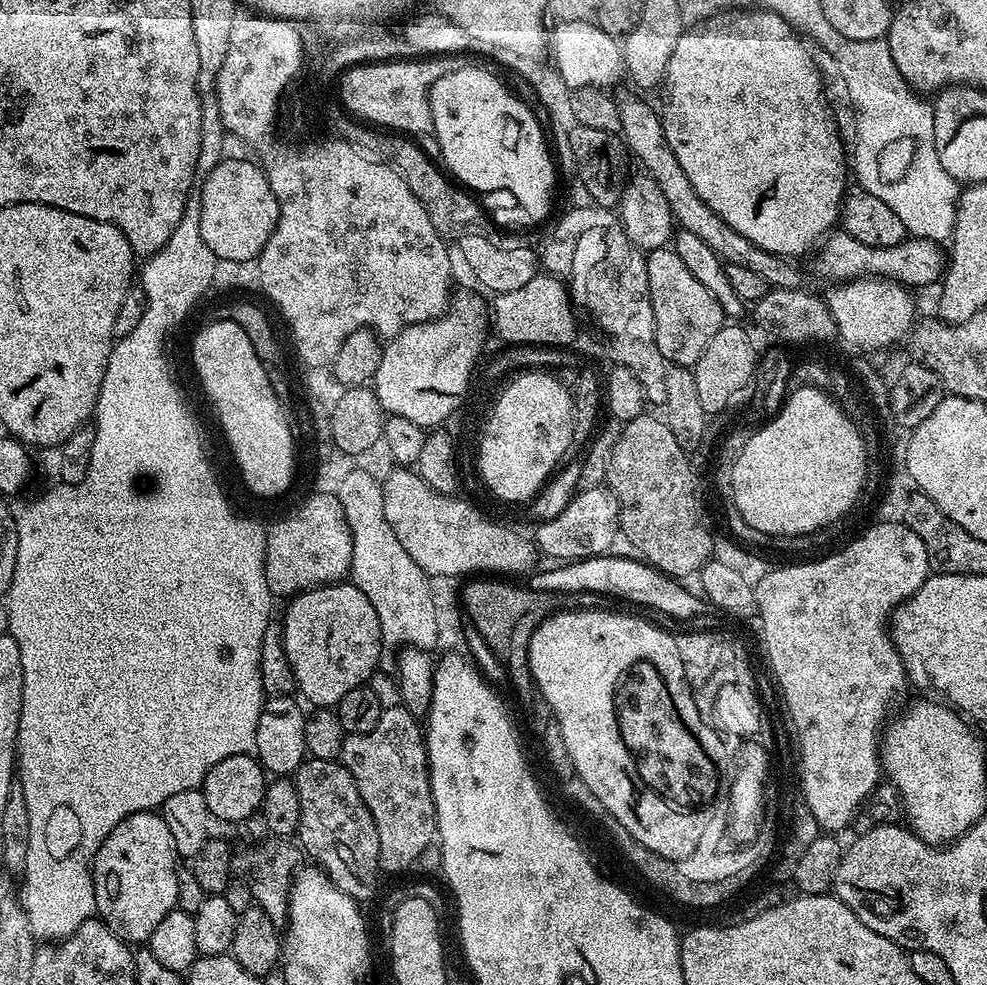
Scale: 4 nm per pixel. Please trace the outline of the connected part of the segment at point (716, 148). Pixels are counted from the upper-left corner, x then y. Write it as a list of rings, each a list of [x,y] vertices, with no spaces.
[[[759,6],[733,8],[731,11],[714,14],[700,24],[685,27],[678,38],[678,46],[674,46],[674,54],[670,54],[664,79],[666,89],[668,88],[668,101],[665,102],[664,108],[662,107],[664,143],[670,146],[670,150],[674,150],[674,158],[678,158],[678,166],[686,170],[690,186],[694,186],[702,202],[706,202],[706,206],[710,206],[710,210],[714,210],[714,214],[721,216],[730,227],[738,230],[738,234],[750,238],[754,246],[785,258],[800,256],[808,251],[811,253],[824,237],[837,227],[840,205],[850,188],[850,160],[846,155],[846,148],[844,152],[845,137],[836,124],[828,99],[824,97],[825,77],[822,72],[820,76],[820,68],[816,65],[815,58],[808,53],[807,46],[809,47],[802,39],[801,33],[797,32],[790,22],[786,22],[786,18],[767,12]]]

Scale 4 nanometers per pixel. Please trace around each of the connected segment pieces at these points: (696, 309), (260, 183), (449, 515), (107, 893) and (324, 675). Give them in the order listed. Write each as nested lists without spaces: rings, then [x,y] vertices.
[[[665,246],[647,253],[646,274],[650,282],[650,302],[654,306],[656,341],[669,365],[692,368],[702,358],[702,350],[710,346],[710,338],[726,323],[726,315],[714,295],[702,286],[686,268],[671,247]]]
[[[221,159],[214,170],[210,170],[203,177],[204,185],[200,188],[200,237],[206,246],[216,256],[217,260],[224,259],[244,259],[252,256],[260,244],[264,243],[264,237],[271,231],[272,221],[278,211],[278,202],[274,198],[274,190],[270,190],[268,175],[265,174],[263,167],[259,163],[251,164],[248,160],[228,160]]]
[[[396,466],[393,469],[382,480],[386,522],[390,522],[394,534],[398,534],[398,542],[402,542],[406,554],[410,554],[429,577],[468,578],[473,574],[527,573],[533,567],[531,564],[538,552],[529,537],[527,540],[504,524],[486,520],[474,505],[459,500],[459,495],[447,496],[426,486],[419,472],[411,467]]]
[[[159,811],[135,812],[122,818],[122,822],[118,822],[118,826],[114,826],[110,834],[106,834],[106,842],[102,842],[98,854],[92,859],[96,916],[121,940],[136,946],[143,945],[150,938],[150,934],[154,934],[162,918],[166,918],[166,914],[170,914],[177,907],[177,869],[178,857],[174,837],[170,834],[170,826],[166,826]]]
[[[337,582],[335,584],[323,584],[320,588],[310,588],[306,592],[297,592],[295,596],[287,601],[288,609],[284,612],[282,627],[284,630],[284,645],[286,646],[286,658],[290,658],[290,670],[294,670],[296,679],[296,692],[304,695],[310,703],[316,704],[317,709],[328,710],[345,696],[350,690],[358,686],[368,684],[372,676],[380,668],[380,658],[382,655],[382,641],[380,639],[380,627],[378,626],[378,614],[374,614],[374,606],[370,606],[370,601],[366,599],[366,594],[358,590],[356,585],[351,582]]]

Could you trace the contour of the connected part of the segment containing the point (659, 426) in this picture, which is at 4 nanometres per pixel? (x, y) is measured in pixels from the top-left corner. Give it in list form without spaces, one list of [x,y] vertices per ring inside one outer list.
[[[645,414],[621,427],[606,473],[606,486],[620,507],[622,540],[644,563],[673,578],[695,577],[714,556],[700,480],[688,456],[668,423]]]

